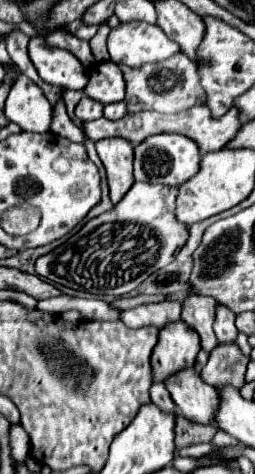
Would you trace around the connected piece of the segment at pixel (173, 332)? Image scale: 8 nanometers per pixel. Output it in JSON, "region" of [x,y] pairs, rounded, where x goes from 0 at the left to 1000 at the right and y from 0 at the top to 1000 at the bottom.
{"region":[[[663,681],[624,698],[624,719],[592,745],[600,804],[647,808],[671,791],[710,778],[765,770],[780,745],[773,703],[733,681]]]}

